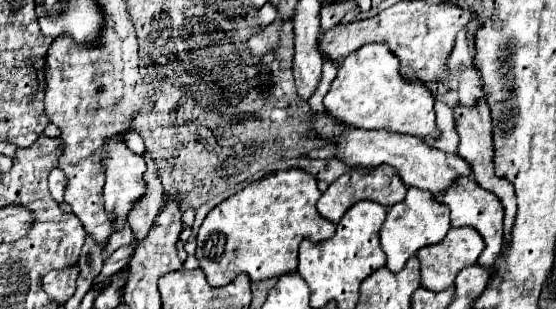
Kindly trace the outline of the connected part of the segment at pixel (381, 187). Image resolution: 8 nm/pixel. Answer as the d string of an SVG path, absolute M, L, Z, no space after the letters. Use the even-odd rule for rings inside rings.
M382 164L380 168L376 166L376 168L372 168L370 172L368 170L364 170L364 172L360 172L358 168L352 168L352 170L348 170L346 174L342 174L340 178L336 178L330 186L328 186L328 190L322 194L322 198L318 200L318 212L324 216L324 218L328 218L328 220L332 220L332 222L338 222L340 220L340 216L352 206L352 204L356 204L356 202L360 202L360 200L374 200L374 202L378 202L378 204L384 204L384 206L392 206L394 202L402 202L404 200L404 196L406 196L406 184L400 180L400 176L398 176L398 172L394 170L394 168L390 168L390 166L386 166L386 164Z

